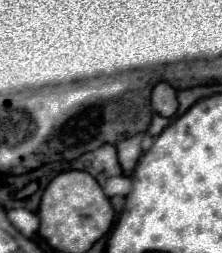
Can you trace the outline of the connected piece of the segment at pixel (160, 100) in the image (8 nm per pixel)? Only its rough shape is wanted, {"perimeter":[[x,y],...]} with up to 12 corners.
{"perimeter":[[168,83],[152,91],[152,109],[172,117],[178,109],[176,91]]}

